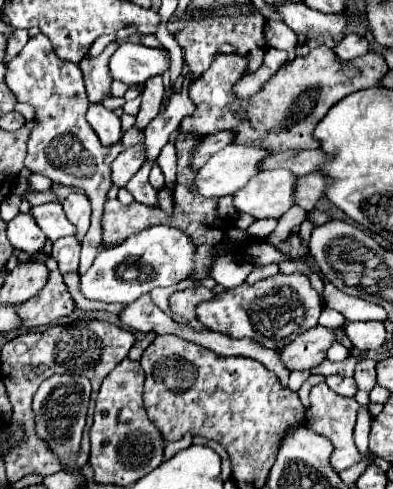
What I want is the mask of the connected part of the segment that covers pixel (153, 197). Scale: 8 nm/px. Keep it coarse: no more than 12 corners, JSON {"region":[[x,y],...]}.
{"region":[[146,162],[126,184],[136,202],[158,208],[158,192],[148,182]]}

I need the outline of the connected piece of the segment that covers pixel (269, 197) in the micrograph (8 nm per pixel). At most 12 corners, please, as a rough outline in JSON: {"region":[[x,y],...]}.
{"region":[[266,170],[236,190],[232,204],[254,218],[294,206],[296,176]]}

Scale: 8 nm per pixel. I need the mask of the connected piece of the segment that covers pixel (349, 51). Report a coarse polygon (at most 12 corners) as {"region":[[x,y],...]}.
{"region":[[348,34],[334,48],[348,62],[368,52],[368,40]]}

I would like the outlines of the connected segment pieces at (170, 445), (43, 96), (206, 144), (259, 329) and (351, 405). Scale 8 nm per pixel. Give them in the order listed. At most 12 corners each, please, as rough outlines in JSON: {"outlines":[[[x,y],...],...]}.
{"outlines":[[[186,434],[178,442],[166,442],[164,458],[188,448],[192,444],[192,436]],[[44,34],[6,66],[32,104],[26,168],[82,190],[92,226],[78,274],[94,262],[122,142],[102,146],[84,118],[78,64]],[[232,132],[202,138],[190,166],[198,170],[222,148],[234,142]],[[304,274],[244,282],[196,306],[208,330],[282,348],[318,326]],[[326,384],[310,392],[306,424],[332,442],[338,472],[362,458],[352,432],[358,402]]]}

